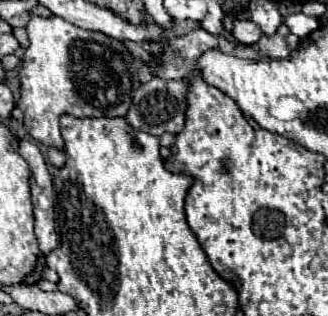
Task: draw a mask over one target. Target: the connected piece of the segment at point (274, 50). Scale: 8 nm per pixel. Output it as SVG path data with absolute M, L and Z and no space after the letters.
M281 25L277 35L269 37L269 35L263 35L257 43L259 47L259 53L263 57L271 57L271 59L283 59L283 57L289 57L289 47L285 43L285 37L289 35L289 29L287 25Z

